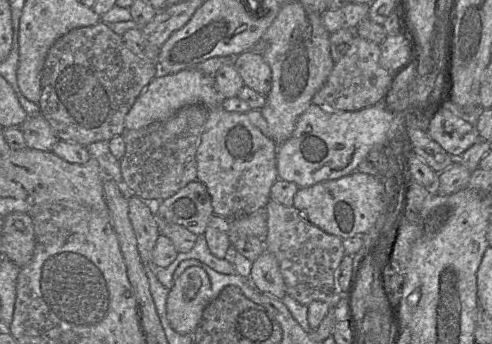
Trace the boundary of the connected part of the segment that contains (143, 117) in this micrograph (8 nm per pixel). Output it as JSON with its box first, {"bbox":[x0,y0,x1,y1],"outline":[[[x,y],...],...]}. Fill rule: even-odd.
{"bbox":[125,68,223,130],"outline":[[[188,68],[175,74],[155,77],[135,100],[125,117],[125,130],[136,130],[155,122],[167,120],[181,108],[202,104],[208,110],[221,106],[223,98],[216,88],[215,78],[197,68]]]}

